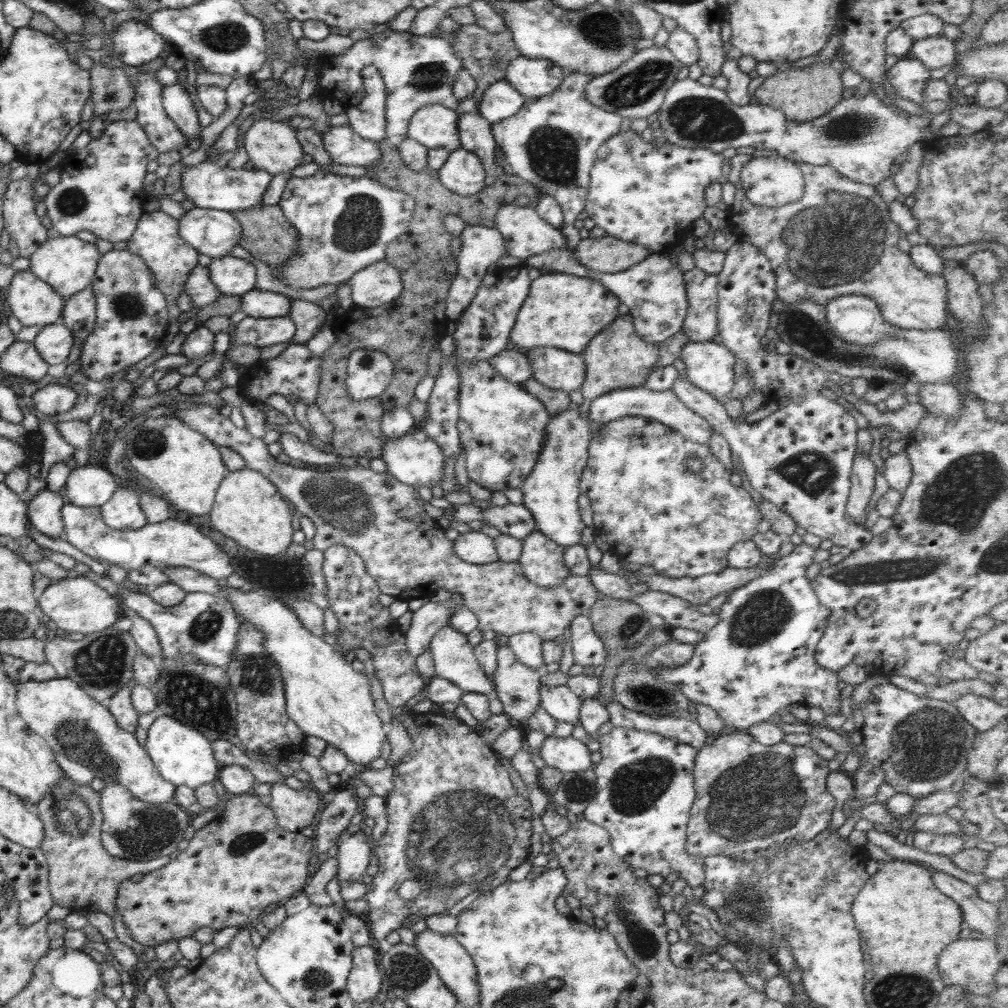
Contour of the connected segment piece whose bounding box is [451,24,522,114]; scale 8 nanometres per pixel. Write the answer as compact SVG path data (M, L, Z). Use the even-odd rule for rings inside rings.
M476 24L462 25L462 28L456 32L451 32L454 37L452 42L452 51L462 62L466 62L466 69L472 75L476 83L473 92L473 99L476 101L476 114L480 112L481 98L484 91L495 82L504 79L506 67L518 56L522 56L516 49L516 43L512 39L510 29L504 27L500 32L488 32L486 29Z

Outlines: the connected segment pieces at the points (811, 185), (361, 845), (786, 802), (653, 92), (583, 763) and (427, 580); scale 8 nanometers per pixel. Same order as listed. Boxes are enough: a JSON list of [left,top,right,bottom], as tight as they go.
[[727,154,947,330],[335,829,373,881],[685,729,836,861],[585,47,682,119],[539,735,592,773],[168,401,599,641]]

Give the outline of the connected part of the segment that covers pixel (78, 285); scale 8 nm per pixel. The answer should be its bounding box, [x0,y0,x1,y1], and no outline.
[30,236,102,299]

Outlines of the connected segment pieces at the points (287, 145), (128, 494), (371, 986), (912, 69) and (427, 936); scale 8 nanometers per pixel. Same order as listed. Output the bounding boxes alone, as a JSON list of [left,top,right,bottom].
[[243,120,304,175],[101,485,148,531],[347,945,382,1005],[886,57,930,105],[414,928,480,1007]]

